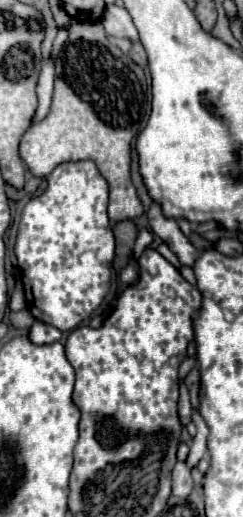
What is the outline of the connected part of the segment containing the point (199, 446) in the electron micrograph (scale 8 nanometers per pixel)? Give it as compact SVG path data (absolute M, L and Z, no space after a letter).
M194 409L194 413L192 413L192 421L194 421L198 433L196 433L194 441L192 441L192 447L190 447L190 453L188 453L188 459L186 459L186 465L188 465L190 469L196 467L196 465L200 463L200 459L204 457L204 453L206 453L206 439L208 439L206 421L202 419L202 415L200 415L196 409Z

